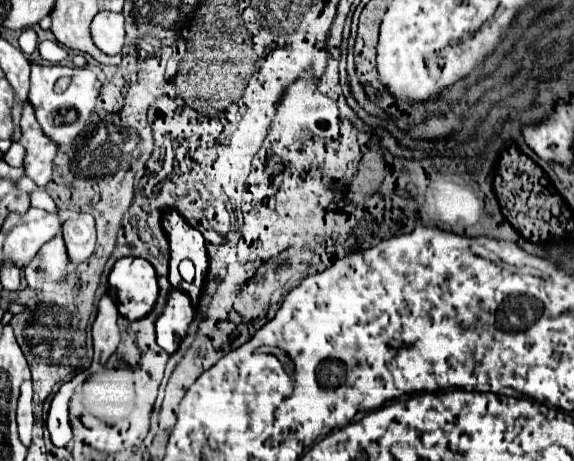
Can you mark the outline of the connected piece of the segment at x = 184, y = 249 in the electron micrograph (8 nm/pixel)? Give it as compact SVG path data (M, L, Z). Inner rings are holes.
M167 211L161 217L161 225L163 225L163 231L169 239L169 251L171 251L169 283L175 289L181 289L183 293L187 293L193 299L193 305L197 305L199 293L201 293L203 283L205 283L207 267L209 267L209 259L207 259L207 251L205 251L205 239L177 211ZM183 259L193 261L193 265L195 265L197 275L191 283L183 281L183 277L177 271L179 261L183 261Z

